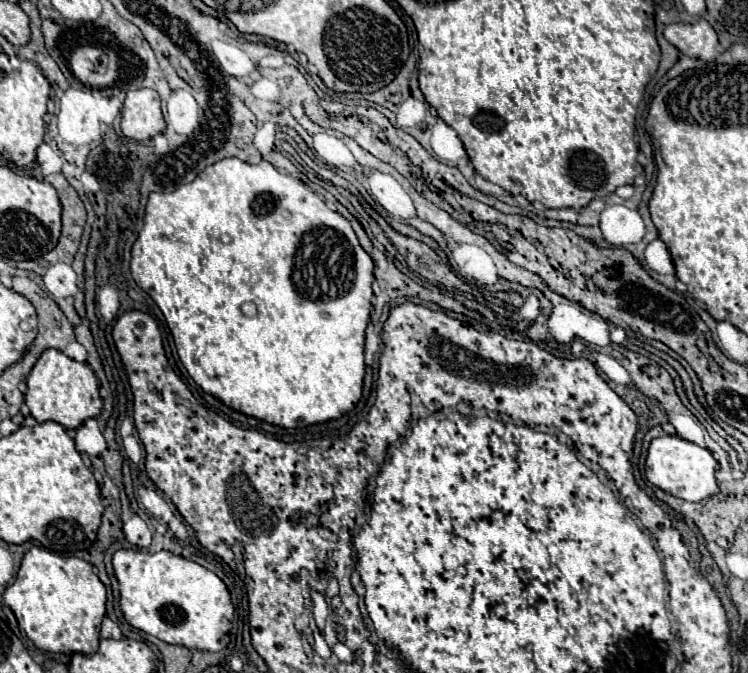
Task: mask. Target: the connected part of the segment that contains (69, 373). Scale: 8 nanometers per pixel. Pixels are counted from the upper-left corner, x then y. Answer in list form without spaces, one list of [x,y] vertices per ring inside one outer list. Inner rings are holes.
[[[56,348],[44,350],[34,368],[30,370],[26,378],[24,400],[36,422],[54,420],[62,424],[66,430],[76,430],[86,418],[94,418],[102,410],[102,400],[98,394],[98,378],[94,376],[92,368],[88,364],[70,360]]]

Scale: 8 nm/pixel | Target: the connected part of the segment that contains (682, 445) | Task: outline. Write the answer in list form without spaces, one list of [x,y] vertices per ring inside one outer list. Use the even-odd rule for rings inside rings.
[[[660,436],[650,442],[648,454],[646,454],[646,478],[654,486],[658,486],[660,490],[676,498],[682,498],[688,502],[700,502],[708,496],[718,494],[714,470],[716,470],[716,460],[702,446],[696,446],[678,436]]]

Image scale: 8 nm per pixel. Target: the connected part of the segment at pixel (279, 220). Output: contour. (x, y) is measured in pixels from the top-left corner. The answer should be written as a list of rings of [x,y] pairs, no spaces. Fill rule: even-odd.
[[[238,158],[220,160],[196,176],[194,182],[180,186],[168,194],[152,194],[146,204],[144,226],[132,246],[130,262],[132,278],[136,284],[146,290],[152,300],[162,310],[170,332],[174,332],[174,344],[180,356],[180,362],[192,376],[192,380],[214,398],[222,400],[228,408],[234,408],[246,416],[254,416],[268,424],[280,428],[306,428],[312,424],[322,424],[338,420],[348,414],[358,400],[362,398],[364,384],[364,330],[370,322],[372,312],[372,282],[374,282],[374,262],[360,248],[358,238],[346,218],[330,210],[312,188],[302,180],[280,174],[270,162],[262,160],[252,166]],[[254,304],[256,312],[246,314],[244,306]]]

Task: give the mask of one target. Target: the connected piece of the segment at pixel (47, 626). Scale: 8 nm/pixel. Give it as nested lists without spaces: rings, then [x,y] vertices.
[[[32,546],[22,558],[16,580],[4,592],[4,604],[12,608],[20,628],[40,650],[92,654],[98,648],[100,622],[106,614],[106,588],[86,560]]]

